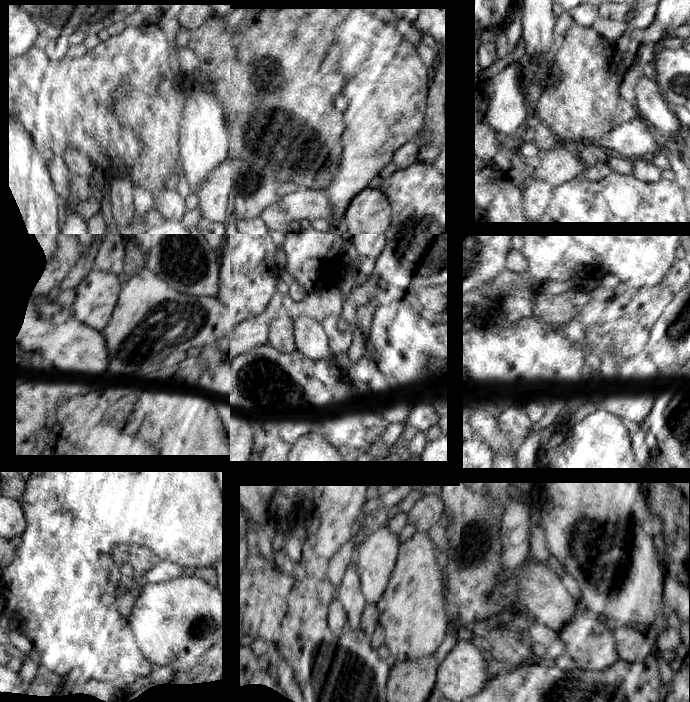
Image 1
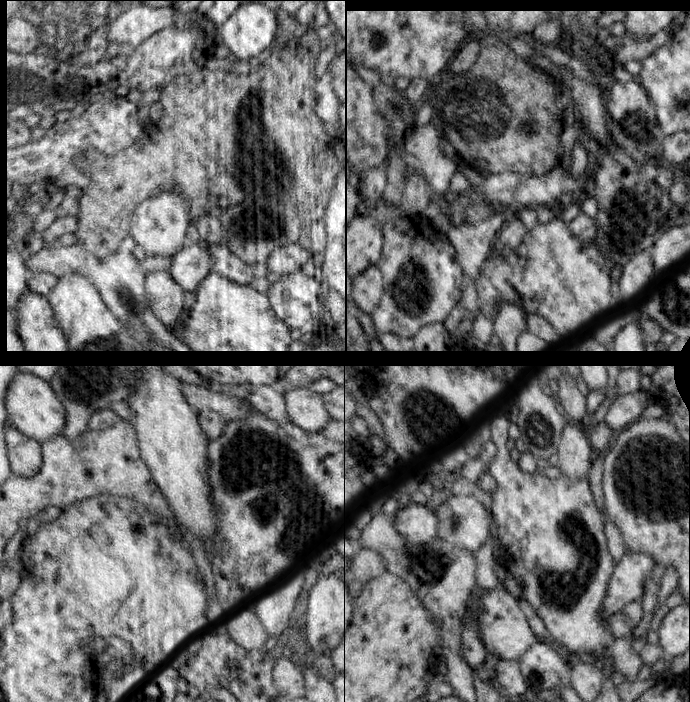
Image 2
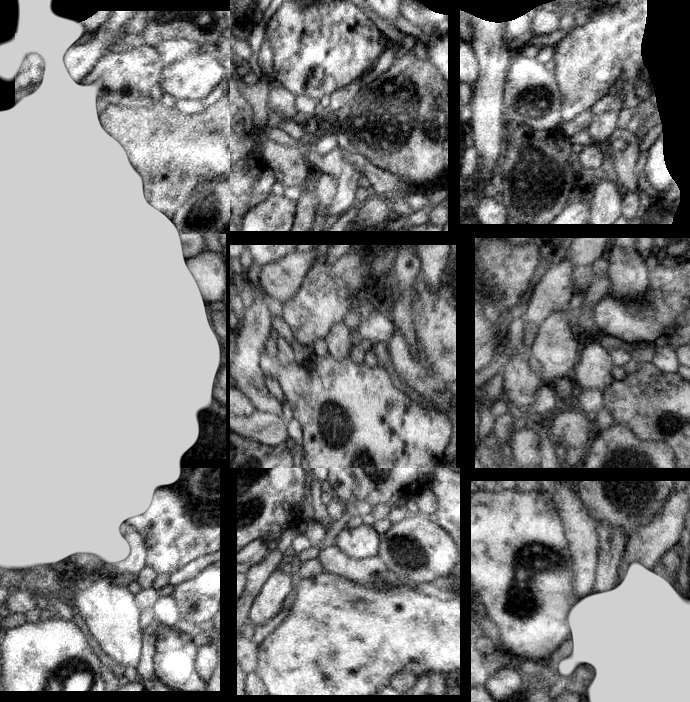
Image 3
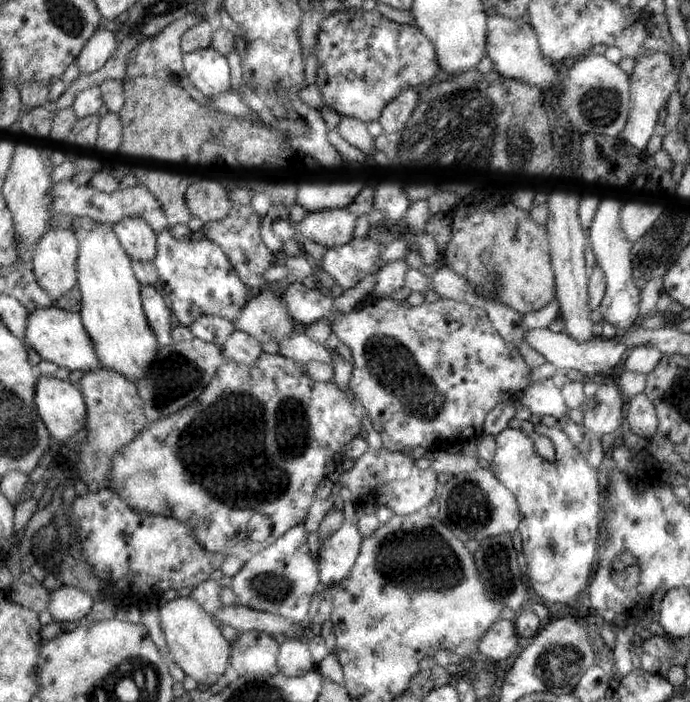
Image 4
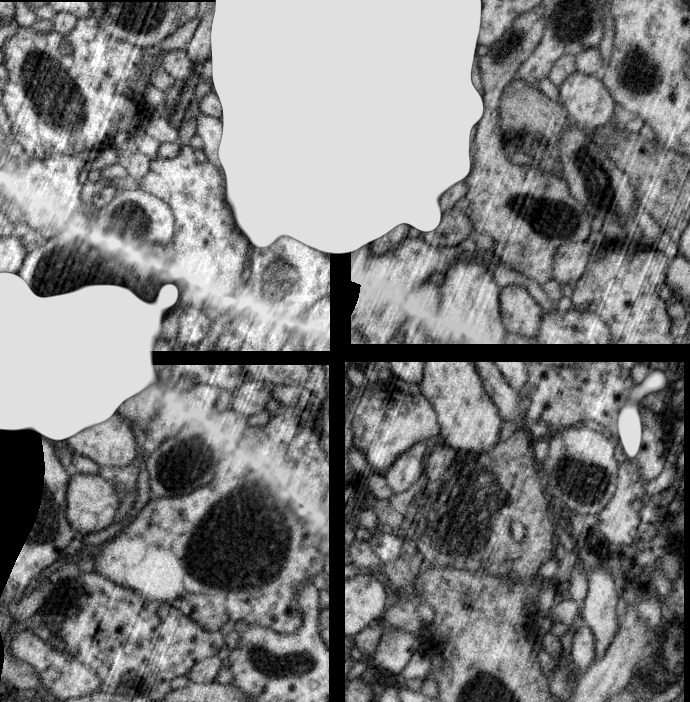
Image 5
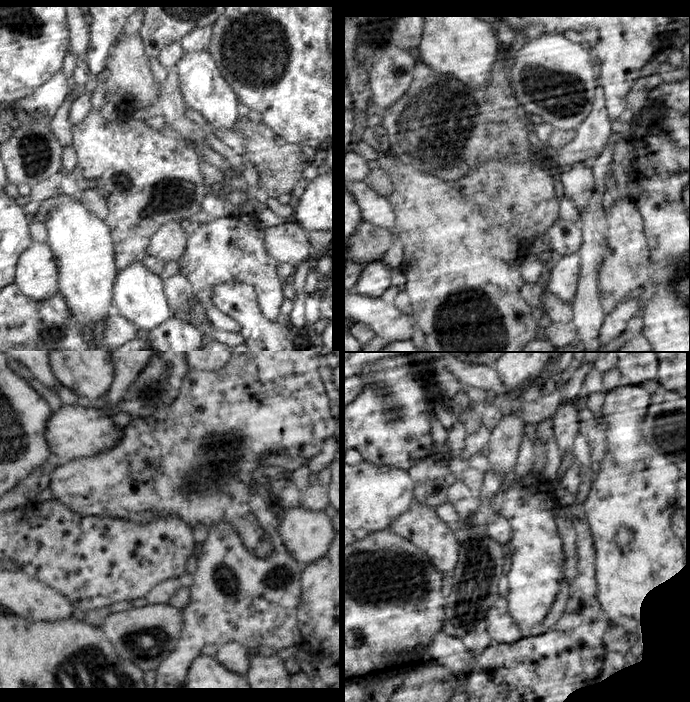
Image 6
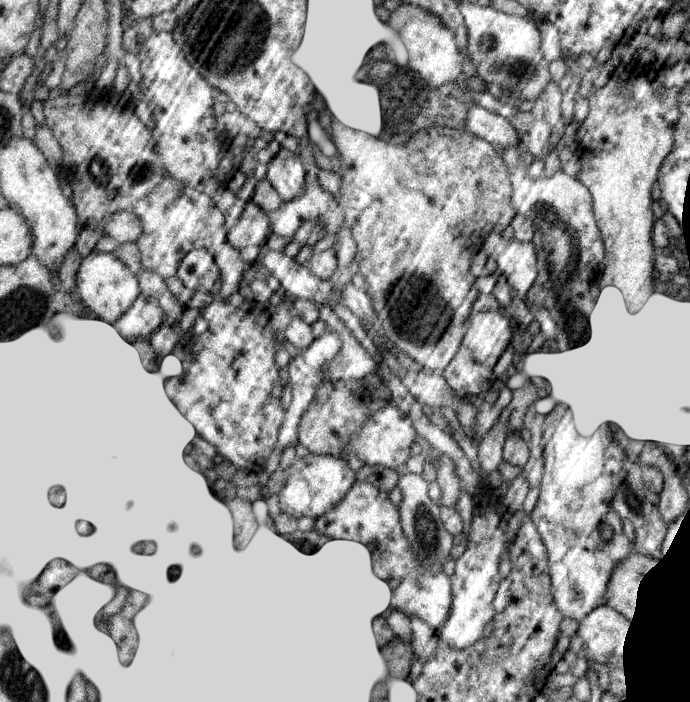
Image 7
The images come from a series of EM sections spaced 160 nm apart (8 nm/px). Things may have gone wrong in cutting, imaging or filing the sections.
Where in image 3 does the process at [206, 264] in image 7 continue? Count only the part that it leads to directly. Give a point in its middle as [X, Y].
[209, 480]

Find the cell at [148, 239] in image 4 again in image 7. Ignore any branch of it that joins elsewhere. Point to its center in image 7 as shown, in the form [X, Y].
[108, 287]

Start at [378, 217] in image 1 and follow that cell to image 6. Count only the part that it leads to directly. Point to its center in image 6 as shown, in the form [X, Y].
[325, 204]

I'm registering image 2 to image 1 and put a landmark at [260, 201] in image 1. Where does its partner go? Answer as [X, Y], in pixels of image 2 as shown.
[261, 252]

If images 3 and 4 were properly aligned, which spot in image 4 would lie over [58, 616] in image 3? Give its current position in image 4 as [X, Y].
[127, 620]

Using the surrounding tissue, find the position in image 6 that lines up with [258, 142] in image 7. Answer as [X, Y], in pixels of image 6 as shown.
[285, 160]

